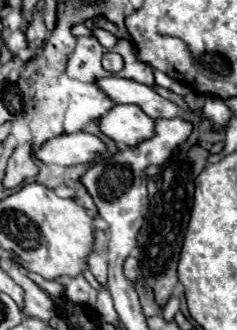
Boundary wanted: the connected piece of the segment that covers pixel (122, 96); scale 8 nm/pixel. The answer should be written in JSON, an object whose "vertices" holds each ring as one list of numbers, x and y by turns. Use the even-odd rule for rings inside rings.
{"vertices":[[104,77,104,79,96,79,96,85,108,95,108,99,114,105,120,105,120,103,138,105,148,117,154,117,154,119,176,117,180,113,178,105,160,97,152,87,130,81,130,79]]}

